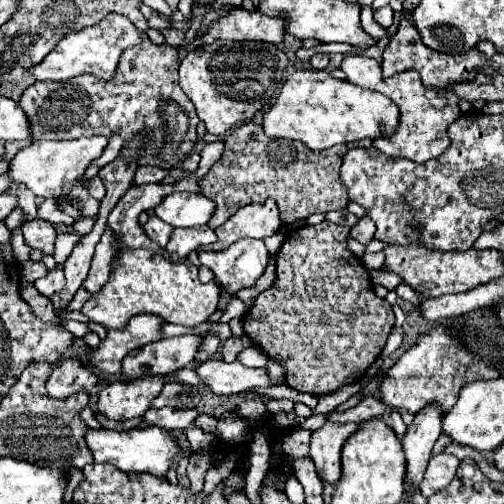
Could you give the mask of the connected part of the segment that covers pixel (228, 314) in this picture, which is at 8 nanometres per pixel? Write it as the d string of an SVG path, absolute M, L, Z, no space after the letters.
M233 296L224 311L223 316L219 320L220 323L228 323L231 319L241 317L247 311L247 307L237 296Z

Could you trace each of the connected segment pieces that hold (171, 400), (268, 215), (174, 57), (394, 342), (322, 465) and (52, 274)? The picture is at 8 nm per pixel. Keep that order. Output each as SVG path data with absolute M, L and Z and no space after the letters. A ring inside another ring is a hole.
M167 381L163 385L163 391L153 399L151 407L161 409L161 407L173 407L173 409L191 409L197 407L197 401L201 397L201 389L189 383L179 383L179 381Z
M273 199L265 201L263 205L251 203L241 207L233 217L229 217L221 227L215 229L217 243L215 251L227 249L231 243L251 237L251 239L263 239L269 235L275 235L281 227L279 209Z
M145 39L141 45L129 47L123 51L117 71L109 81L97 79L93 75L79 75L67 81L37 81L31 87L27 87L19 99L19 107L25 111L29 127L31 127L31 139L79 139L79 137L91 137L91 135L103 135L113 137L121 135L125 141L129 139L143 139L151 137L152 143L143 145L137 157L139 165L155 165L161 169L171 169L177 163L183 161L185 155L191 153L195 141L197 141L197 111L191 99L179 89L179 51L167 43L161 47ZM161 99L173 99L189 113L189 131L187 131L187 143L181 143L181 149L177 151L177 157L173 161L163 161L159 158L159 149L167 141L165 123L161 117L157 117L157 105Z
M393 327L386 344L380 354L381 358L386 358L394 353L401 345L404 337L404 331L402 327Z
M327 421L311 437L311 459L321 479L337 483L341 475L341 447L359 429L357 423Z
M61 267L49 271L45 277L41 277L39 281L35 281L35 287L39 293L51 297L53 293L59 293L65 287L65 273Z

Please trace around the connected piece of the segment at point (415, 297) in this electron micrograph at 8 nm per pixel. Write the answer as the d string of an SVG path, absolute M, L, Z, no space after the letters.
M401 283L401 285L397 285L397 289L395 289L395 293L401 297L401 299L407 299L407 301L411 301L411 303L421 303L421 297L419 297L419 293L415 293L409 285L405 285L405 283Z

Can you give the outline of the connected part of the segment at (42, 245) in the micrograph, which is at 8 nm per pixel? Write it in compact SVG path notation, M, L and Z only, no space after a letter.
M33 219L21 227L25 235L25 243L31 245L33 249L41 249L43 253L53 253L53 243L55 243L55 227L43 219Z

